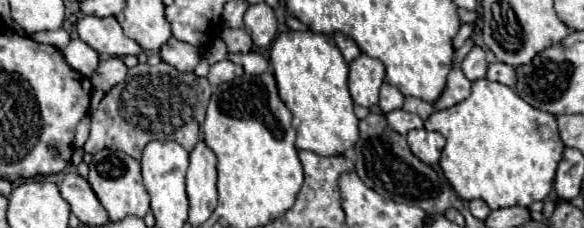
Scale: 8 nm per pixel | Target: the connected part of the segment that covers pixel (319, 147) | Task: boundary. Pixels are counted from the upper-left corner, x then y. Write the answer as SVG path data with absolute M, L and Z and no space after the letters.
M311 30L307 32L283 32L271 46L271 64L279 88L279 96L285 102L285 106L293 114L293 128L297 130L297 148L299 150L311 150L319 156L341 156L347 150L355 146L355 140L359 140L359 120L353 112L353 100L347 88L347 76L349 66L343 60L335 40L327 34L315 34Z

